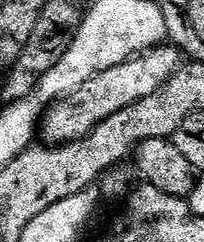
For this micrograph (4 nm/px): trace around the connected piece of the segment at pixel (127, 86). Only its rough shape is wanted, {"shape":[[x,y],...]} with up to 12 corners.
{"shape":[[163,44],[92,76],[42,115],[41,141],[80,141],[152,96],[183,62]]}

